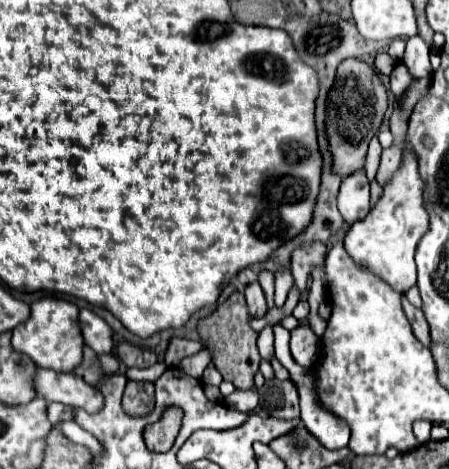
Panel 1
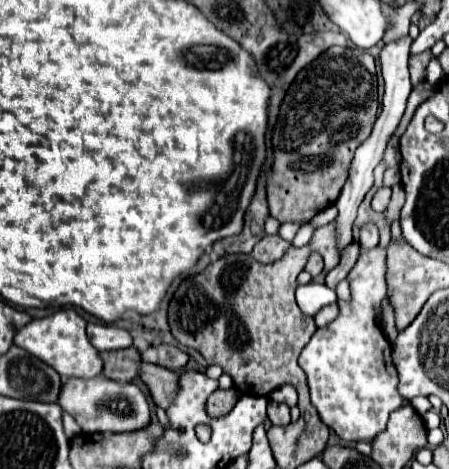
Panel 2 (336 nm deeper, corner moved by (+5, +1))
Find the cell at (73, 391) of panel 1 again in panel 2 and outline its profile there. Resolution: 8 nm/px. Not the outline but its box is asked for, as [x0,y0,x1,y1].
[58,376,150,432]

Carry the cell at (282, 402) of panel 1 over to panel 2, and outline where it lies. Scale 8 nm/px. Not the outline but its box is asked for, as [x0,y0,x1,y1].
[268,402,290,426]

